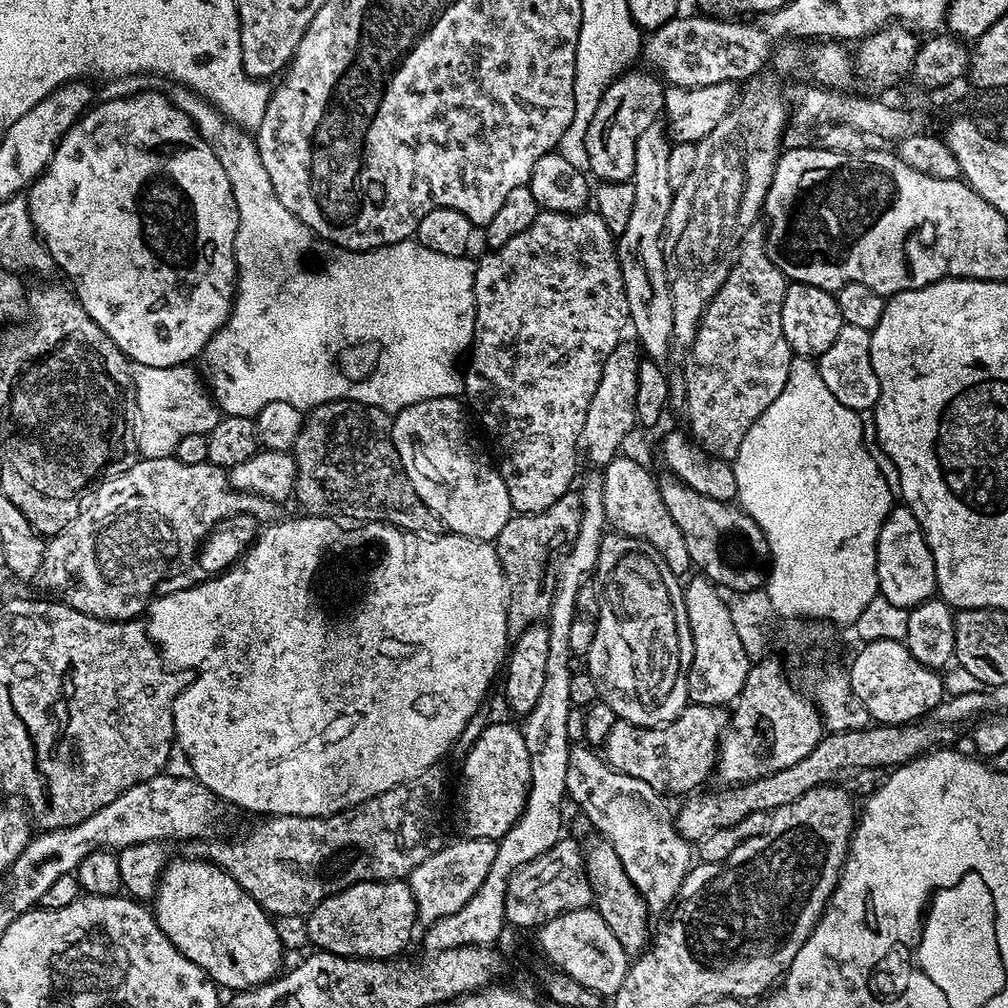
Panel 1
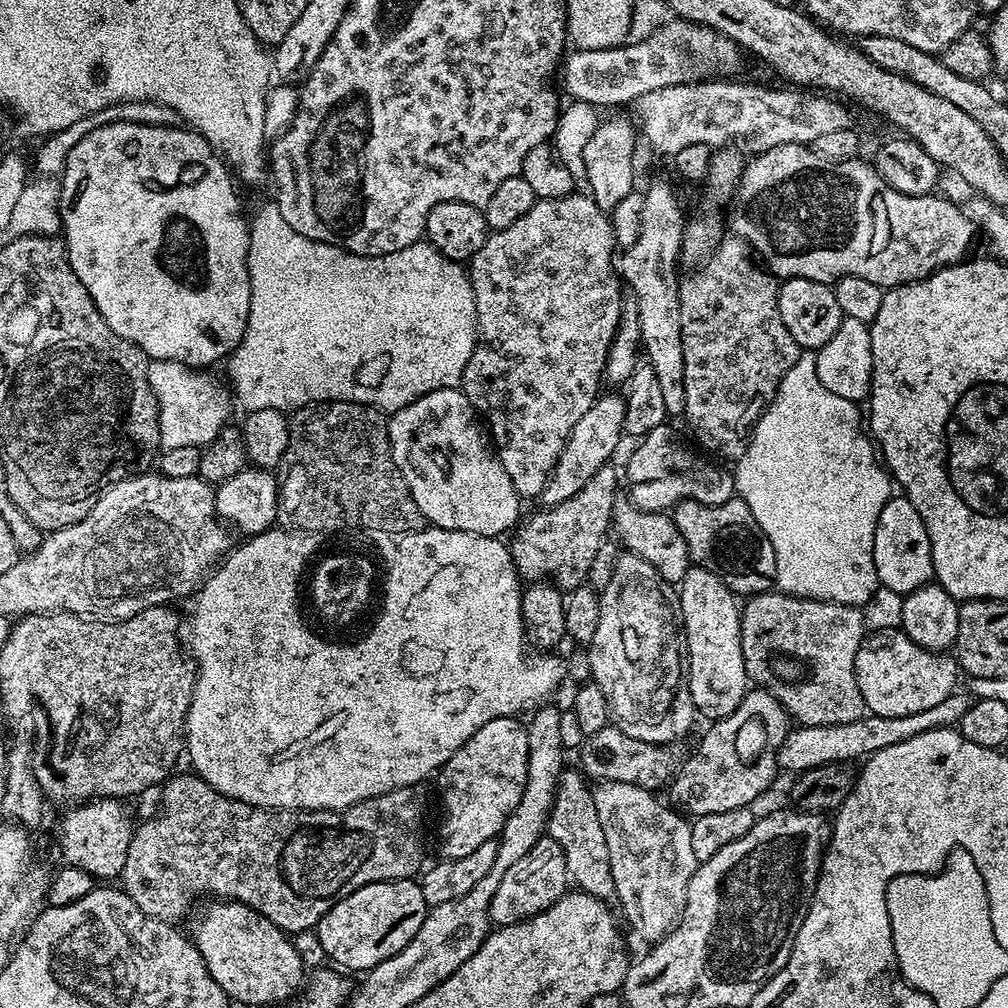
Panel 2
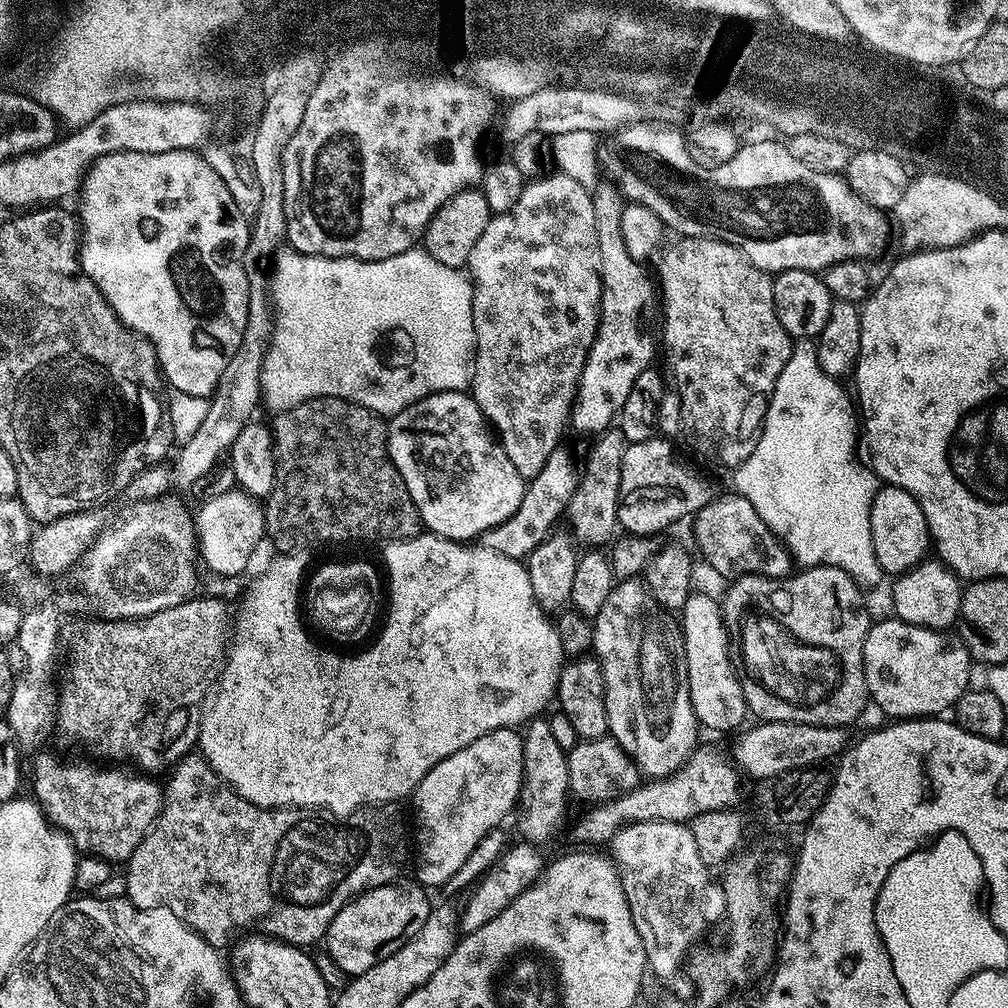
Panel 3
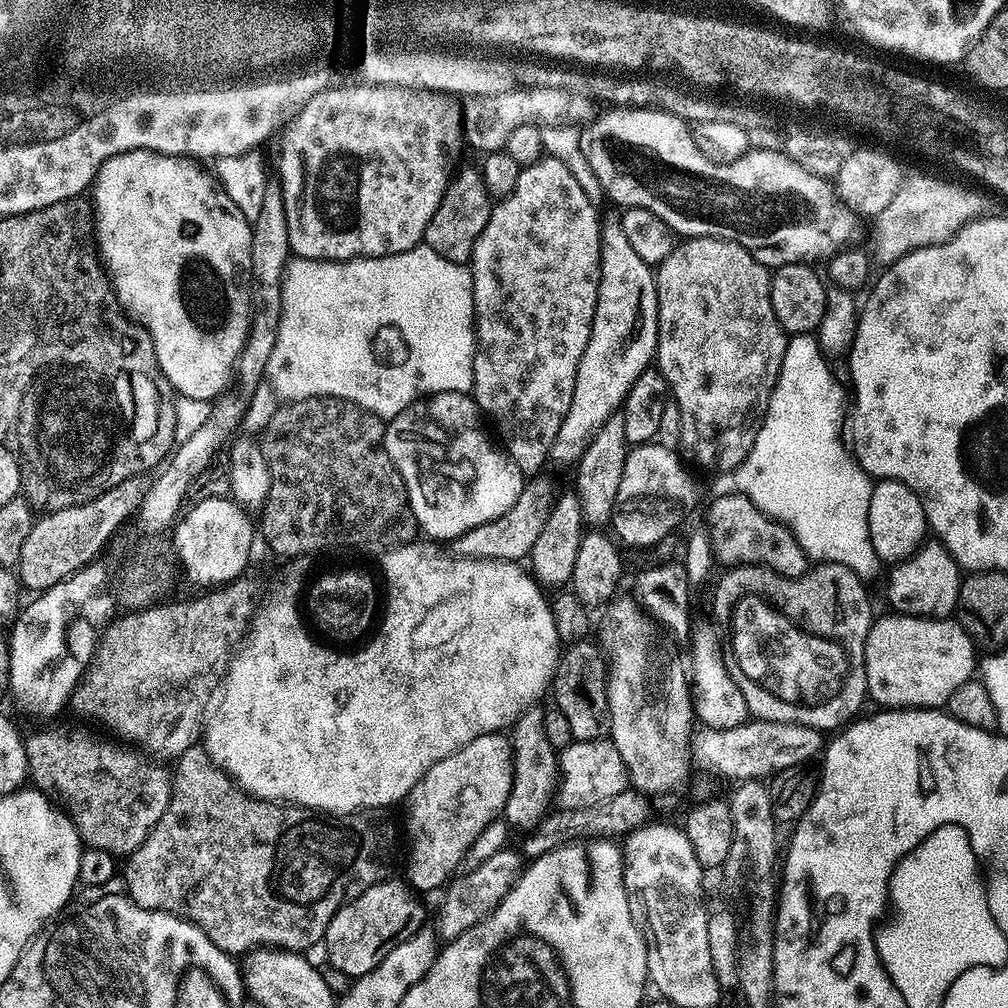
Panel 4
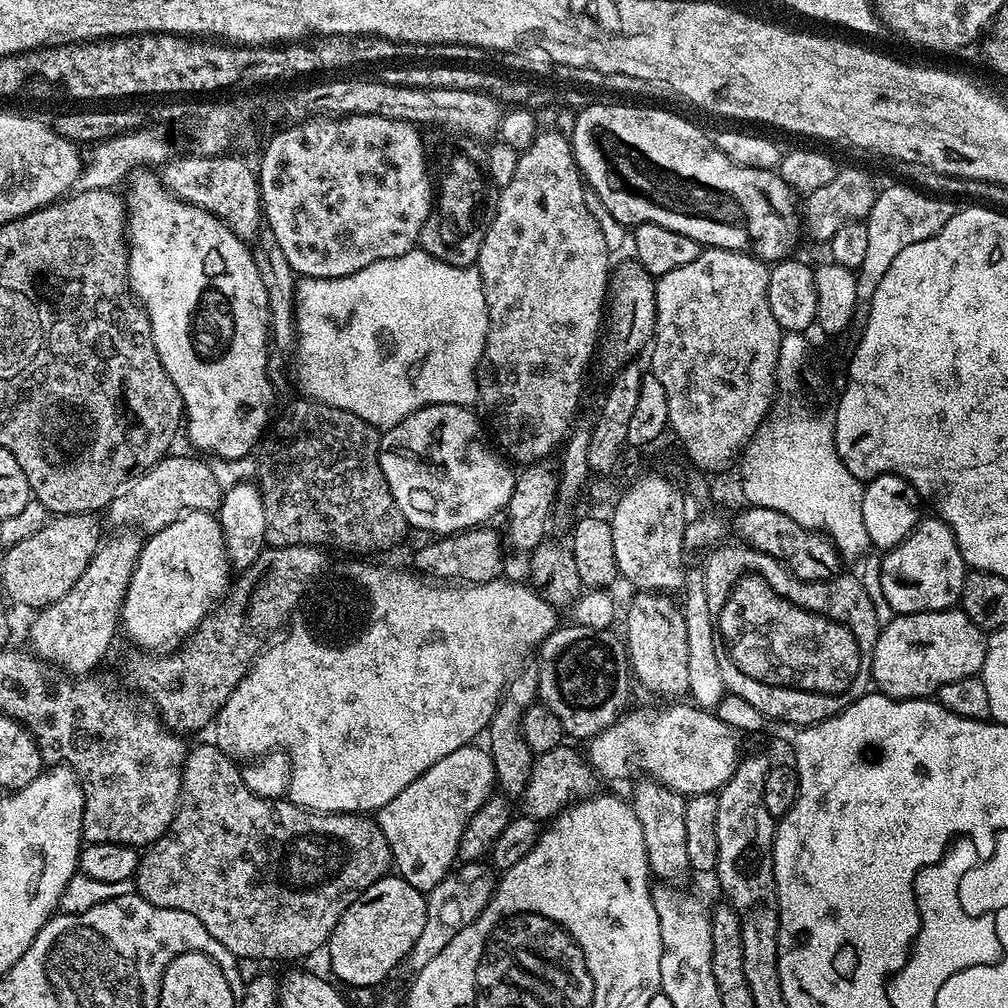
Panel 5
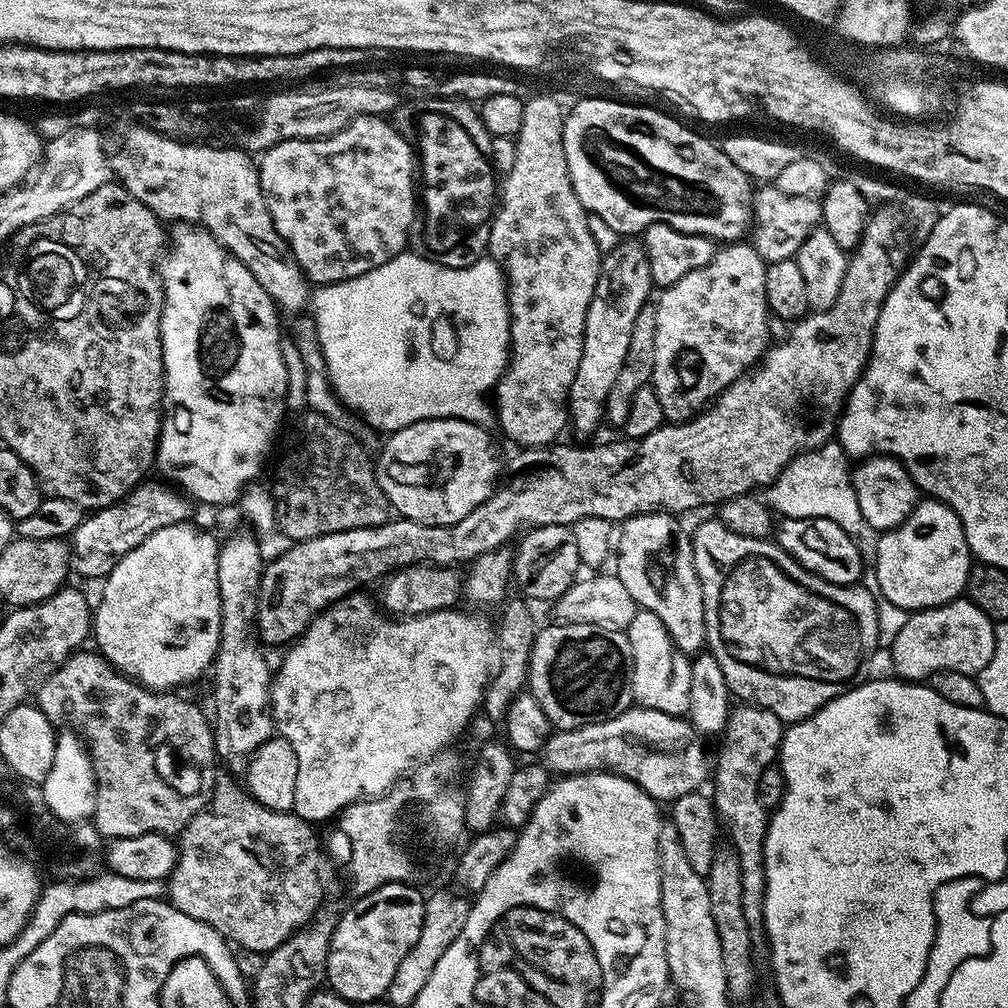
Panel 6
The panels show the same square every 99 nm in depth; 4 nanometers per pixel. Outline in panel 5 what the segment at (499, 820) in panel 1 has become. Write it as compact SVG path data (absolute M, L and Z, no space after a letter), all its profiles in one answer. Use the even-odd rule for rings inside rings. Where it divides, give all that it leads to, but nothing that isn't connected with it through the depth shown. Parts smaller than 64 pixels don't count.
M471 743L464 748L454 750L454 754L446 754L446 758L434 762L430 770L414 778L414 782L410 782L410 786L406 786L402 794L390 798L390 802L386 802L386 806L382 806L375 813L374 819L380 825L382 834L392 851L395 871L406 882L410 882L410 886L425 894L432 892L434 886L438 886L438 882L442 882L442 878L447 876L453 865L457 863L456 851L460 845L462 830L466 830L470 818L474 818L474 814L494 794L494 789L497 787L492 755L488 753L487 747L476 747L475 743Z

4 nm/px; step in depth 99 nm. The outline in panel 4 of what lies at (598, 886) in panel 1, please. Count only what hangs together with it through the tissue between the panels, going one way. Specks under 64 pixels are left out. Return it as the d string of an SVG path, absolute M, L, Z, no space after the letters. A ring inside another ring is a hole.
M539 706L526 707L518 716L516 716L514 723L510 728L510 745L512 749L512 785L510 792L506 798L506 806L504 807L502 816L507 820L513 829L527 830L536 824L536 821L541 816L549 811L550 805L553 801L554 787L558 778L558 752L557 749L552 748L550 742L543 730L543 718L545 709Z

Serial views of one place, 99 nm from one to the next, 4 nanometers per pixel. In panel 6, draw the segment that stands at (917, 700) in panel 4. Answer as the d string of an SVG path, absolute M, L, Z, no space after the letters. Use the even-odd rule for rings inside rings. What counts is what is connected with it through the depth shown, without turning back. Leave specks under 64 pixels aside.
M967 598L951 600L937 608L913 612L892 640L895 675L909 682L924 682L935 672L957 671L975 677L994 658L996 624Z

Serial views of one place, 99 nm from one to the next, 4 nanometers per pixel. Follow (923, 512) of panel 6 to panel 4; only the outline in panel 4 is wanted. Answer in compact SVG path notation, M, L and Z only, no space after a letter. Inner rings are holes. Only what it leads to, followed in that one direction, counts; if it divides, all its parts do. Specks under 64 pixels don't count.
M935 538L925 539L924 543L916 549L913 556L891 565L888 576L888 600L892 603L891 611L901 616L935 616L948 618L956 611L958 602L958 590L962 579L962 569L956 563L956 559L948 553L946 545L941 544Z

